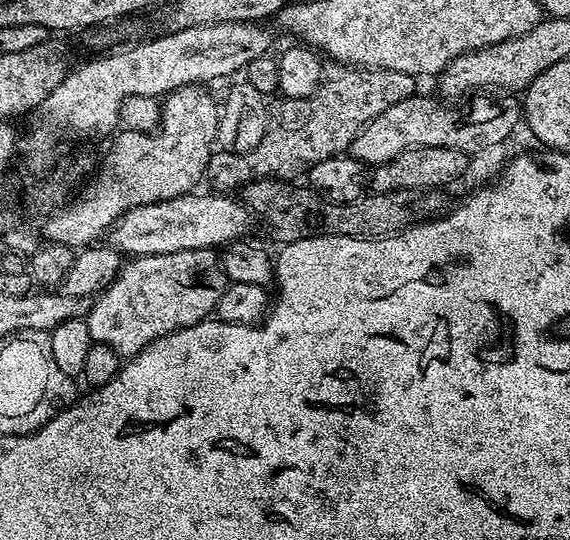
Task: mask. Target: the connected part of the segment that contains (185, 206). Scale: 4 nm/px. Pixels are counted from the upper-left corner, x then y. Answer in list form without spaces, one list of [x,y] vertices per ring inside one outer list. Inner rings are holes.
[[[191,193],[172,197],[152,205],[140,205],[130,209],[115,221],[108,232],[109,246],[130,257],[180,253],[188,249],[221,248],[223,245],[241,240],[250,231],[252,212],[237,198],[226,193],[198,195]]]

